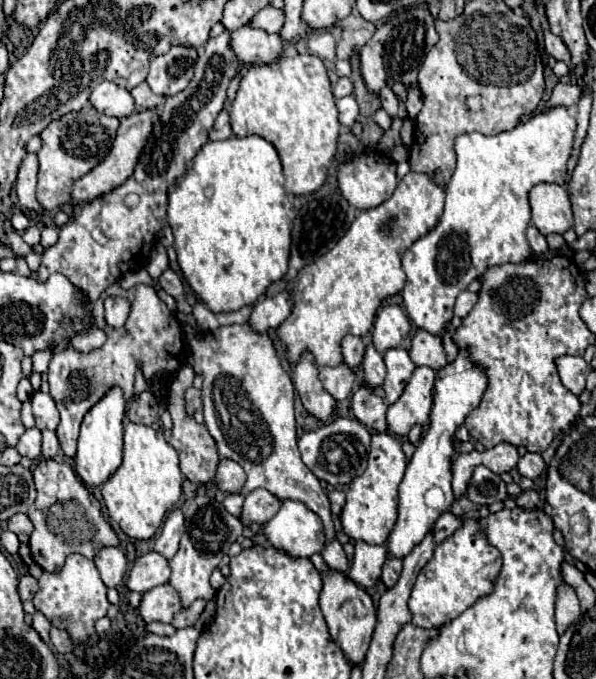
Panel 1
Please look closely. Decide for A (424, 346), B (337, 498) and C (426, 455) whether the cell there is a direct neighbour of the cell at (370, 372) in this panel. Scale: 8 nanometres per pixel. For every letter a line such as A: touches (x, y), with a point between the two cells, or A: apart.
A: apart
B: apart
C: apart

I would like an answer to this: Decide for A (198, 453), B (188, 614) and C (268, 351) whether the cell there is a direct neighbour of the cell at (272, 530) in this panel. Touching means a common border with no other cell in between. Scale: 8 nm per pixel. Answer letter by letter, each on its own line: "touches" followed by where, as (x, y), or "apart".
A: apart
B: apart
C: touches (313, 512)

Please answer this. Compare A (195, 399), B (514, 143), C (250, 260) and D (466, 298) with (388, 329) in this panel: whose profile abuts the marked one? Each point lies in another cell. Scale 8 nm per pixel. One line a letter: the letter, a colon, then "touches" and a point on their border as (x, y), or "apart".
A: apart
B: touches (407, 316)
C: apart
D: apart

